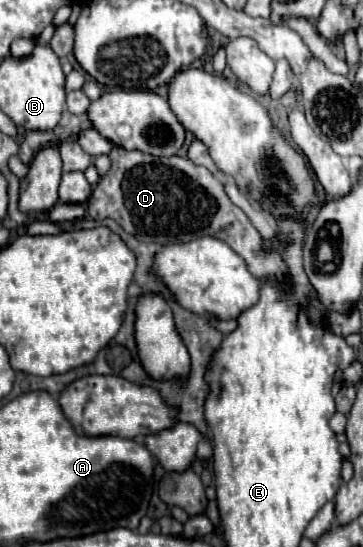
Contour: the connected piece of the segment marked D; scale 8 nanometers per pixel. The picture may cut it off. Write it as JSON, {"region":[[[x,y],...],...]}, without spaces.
{"region":[[[113,147],[109,159],[109,173],[99,179],[87,201],[87,213],[93,221],[113,219],[139,241],[159,245],[183,243],[203,235],[217,237],[219,231],[233,225],[233,251],[245,259],[247,269],[259,279],[267,275],[277,279],[285,277],[287,269],[281,257],[277,253],[265,255],[263,237],[251,225],[247,215],[229,201],[223,183],[209,169],[195,165],[187,157],[153,157],[123,147]]]}

